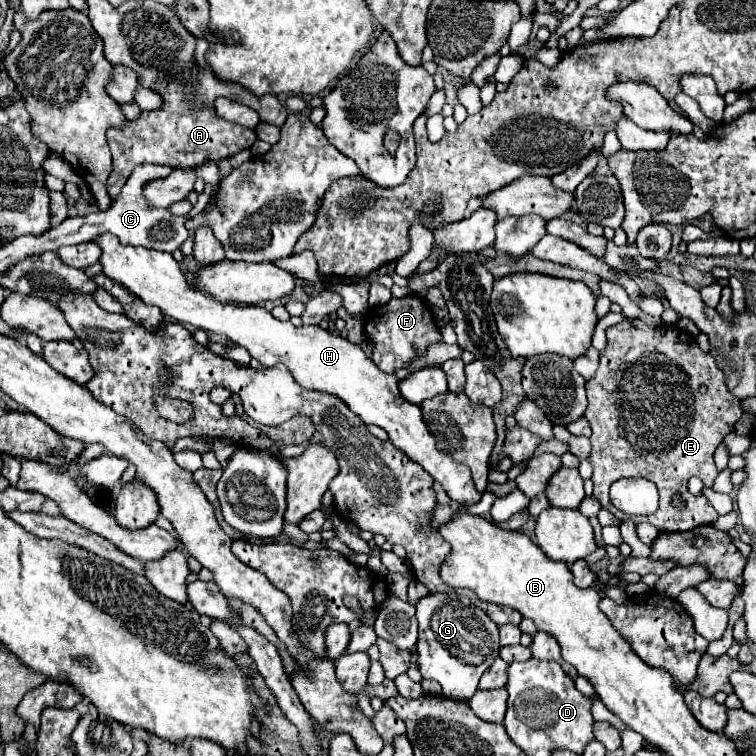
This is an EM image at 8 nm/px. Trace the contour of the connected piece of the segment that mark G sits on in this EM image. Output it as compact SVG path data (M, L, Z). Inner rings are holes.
M430 593L422 597L416 603L416 619L418 619L418 667L424 679L438 681L442 685L444 697L456 699L456 701L468 701L474 691L478 689L478 681L482 673L494 663L496 657L500 657L500 641L498 641L498 625L486 617L482 609L478 609L470 599L458 595L458 593Z

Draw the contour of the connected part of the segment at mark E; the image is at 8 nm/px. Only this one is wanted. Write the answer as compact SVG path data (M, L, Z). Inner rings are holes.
M622 321L614 327L606 329L608 345L600 353L600 367L596 371L596 377L586 383L588 391L588 409L584 417L588 419L592 427L592 451L588 461L594 467L592 481L594 481L594 497L602 503L604 509L608 509L618 521L634 521L634 523L652 523L660 531L688 531L702 523L714 523L718 519L716 509L710 505L710 501L704 495L692 495L688 491L688 479L692 475L700 477L704 481L704 487L712 487L718 471L714 467L714 451L722 443L724 435L728 435L734 427L734 423L742 417L742 403L738 397L734 397L726 383L724 373L716 367L714 359L708 353L702 353L696 339L684 333L676 325L658 325L648 329L636 329L632 321ZM700 385L706 385L708 391L702 395ZM620 477L644 477L652 483L656 483L660 493L660 507L656 513L648 517L634 517L626 515L620 509L616 509L610 501L610 485ZM680 493L686 499L684 509L672 507L672 495Z

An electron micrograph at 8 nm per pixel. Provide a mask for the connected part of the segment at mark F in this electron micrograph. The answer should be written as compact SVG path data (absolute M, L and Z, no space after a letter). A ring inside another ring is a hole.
M408 295L402 299L392 297L386 305L376 307L376 311L372 307L366 315L364 331L366 331L368 339L374 343L372 361L384 373L394 373L396 369L404 367L414 357L420 357L430 343L442 341L442 335L434 321L432 311L428 309L426 301L418 295Z

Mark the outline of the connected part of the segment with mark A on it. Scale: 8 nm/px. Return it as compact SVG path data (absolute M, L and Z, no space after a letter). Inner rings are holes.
M198 69L196 75L182 75L180 79L174 79L168 85L158 85L154 89L164 99L164 105L160 109L144 111L140 119L128 121L124 129L108 129L106 133L112 151L112 161L114 161L114 169L108 177L108 195L112 199L118 197L132 169L140 163L168 165L174 169L192 169L206 161L216 163L222 157L232 157L238 151L252 147L252 143L256 141L254 129L218 117L212 109L216 97L228 97L232 101L248 105L260 115L260 121L268 121L278 127L288 117L286 107L276 99L276 95L258 97L238 83L226 83L216 79L214 73L206 69Z

